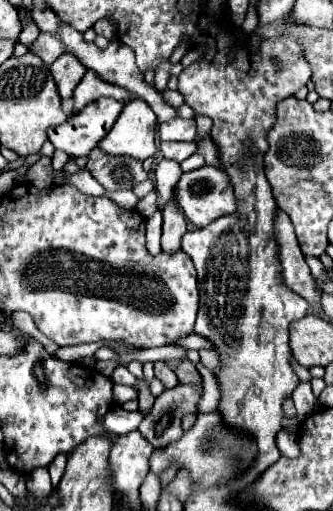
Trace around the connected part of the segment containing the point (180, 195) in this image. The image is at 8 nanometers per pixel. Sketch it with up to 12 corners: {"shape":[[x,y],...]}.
{"shape":[[183,173],[177,203],[187,221],[207,227],[237,211],[227,173]]}

